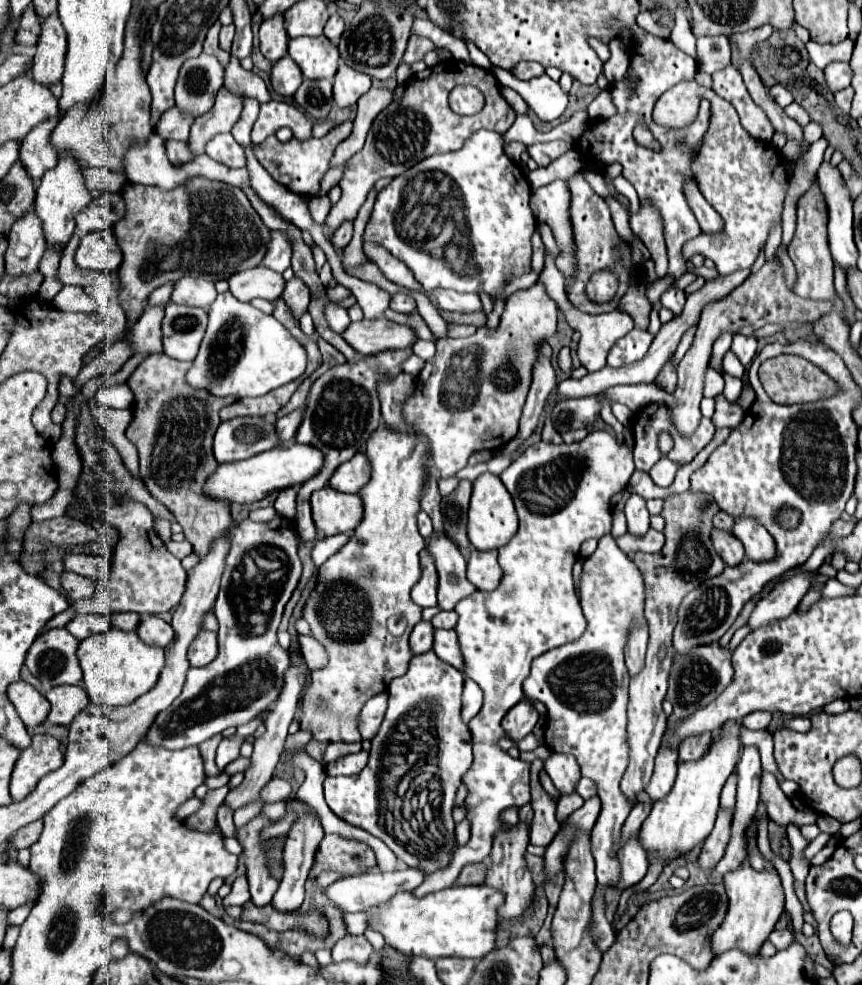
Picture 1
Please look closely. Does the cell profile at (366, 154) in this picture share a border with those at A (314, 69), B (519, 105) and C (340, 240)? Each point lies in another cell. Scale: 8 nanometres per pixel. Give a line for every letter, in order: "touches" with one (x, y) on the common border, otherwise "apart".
A: apart
B: touches (507, 101)
C: touches (340, 225)

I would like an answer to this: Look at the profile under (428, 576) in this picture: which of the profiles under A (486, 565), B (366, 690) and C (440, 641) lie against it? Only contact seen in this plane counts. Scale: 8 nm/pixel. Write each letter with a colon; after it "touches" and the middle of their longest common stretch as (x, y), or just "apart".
A: apart
B: touches (418, 581)
C: apart

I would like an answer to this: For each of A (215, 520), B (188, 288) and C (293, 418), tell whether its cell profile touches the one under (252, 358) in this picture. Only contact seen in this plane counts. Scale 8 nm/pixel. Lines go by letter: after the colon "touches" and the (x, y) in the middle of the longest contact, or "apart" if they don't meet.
A: touches (205, 389)
B: touches (212, 301)
C: apart

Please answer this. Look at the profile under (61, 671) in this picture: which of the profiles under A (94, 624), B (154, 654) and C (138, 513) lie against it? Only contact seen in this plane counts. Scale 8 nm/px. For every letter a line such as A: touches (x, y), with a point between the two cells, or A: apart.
A: touches (72, 634)
B: touches (78, 662)
C: touches (53, 628)

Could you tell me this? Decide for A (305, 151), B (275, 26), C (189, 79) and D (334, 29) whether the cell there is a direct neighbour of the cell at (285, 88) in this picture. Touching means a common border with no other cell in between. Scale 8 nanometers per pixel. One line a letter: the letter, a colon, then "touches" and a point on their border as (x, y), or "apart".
A: apart
B: touches (280, 58)
C: apart
D: apart

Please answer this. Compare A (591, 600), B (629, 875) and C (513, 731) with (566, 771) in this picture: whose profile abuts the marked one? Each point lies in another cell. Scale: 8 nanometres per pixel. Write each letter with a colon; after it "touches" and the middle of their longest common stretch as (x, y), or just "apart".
A: touches (574, 758)
B: apart
C: apart

